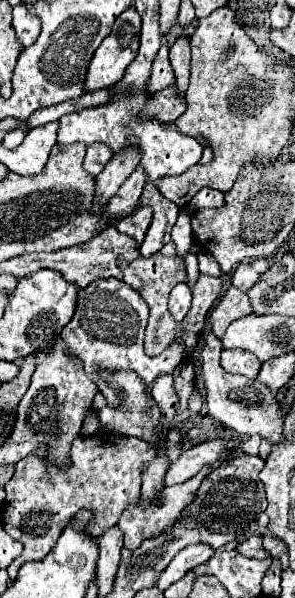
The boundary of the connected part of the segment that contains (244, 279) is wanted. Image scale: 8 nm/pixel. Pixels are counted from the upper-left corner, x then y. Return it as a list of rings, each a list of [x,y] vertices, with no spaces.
[[[243,262],[243,264],[237,266],[237,270],[233,274],[233,286],[247,292],[247,290],[251,290],[251,286],[255,286],[255,282],[259,282],[259,278],[261,278],[261,274],[257,274],[251,268],[251,264]]]

